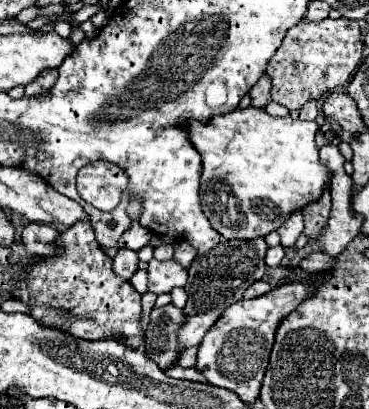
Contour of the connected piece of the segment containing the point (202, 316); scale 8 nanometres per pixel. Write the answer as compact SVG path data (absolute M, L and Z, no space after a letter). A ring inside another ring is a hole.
M254 239L254 241L220 241L214 249L210 249L204 255L198 255L188 273L188 285L184 287L188 293L188 301L184 305L184 325L178 329L178 341L180 349L178 355L194 347L202 341L206 331L214 325L214 321L236 301L242 299L244 291L260 281L264 277L266 265L264 265L264 255L266 255L266 243L264 239Z

